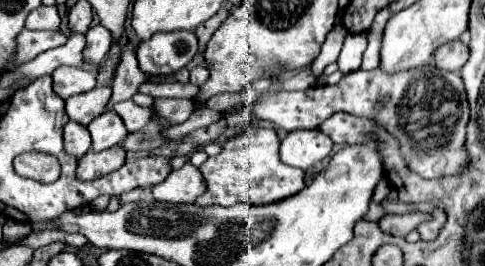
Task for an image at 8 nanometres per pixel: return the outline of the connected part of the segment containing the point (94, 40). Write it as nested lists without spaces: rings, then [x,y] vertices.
[[[95,24],[87,30],[85,38],[87,38],[87,46],[83,50],[85,58],[91,60],[91,62],[103,62],[105,56],[109,54],[109,50],[111,50],[111,46],[113,46],[111,32],[105,30],[105,26]]]

